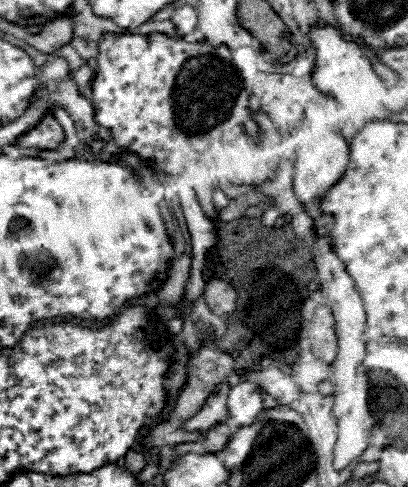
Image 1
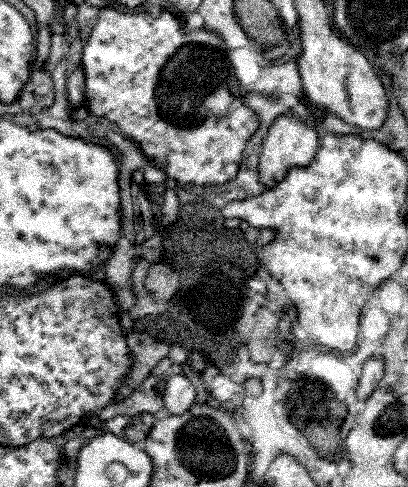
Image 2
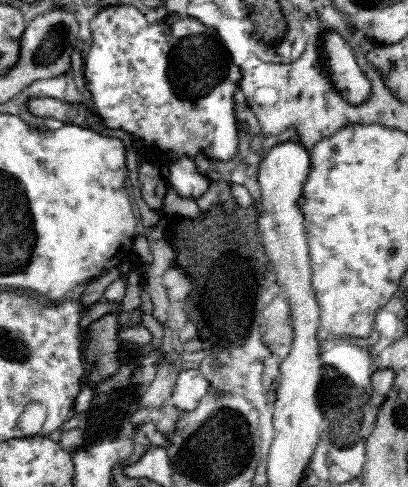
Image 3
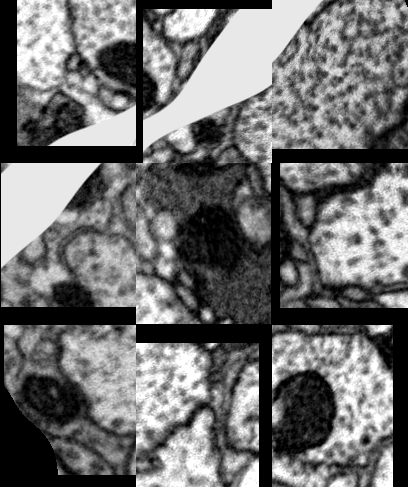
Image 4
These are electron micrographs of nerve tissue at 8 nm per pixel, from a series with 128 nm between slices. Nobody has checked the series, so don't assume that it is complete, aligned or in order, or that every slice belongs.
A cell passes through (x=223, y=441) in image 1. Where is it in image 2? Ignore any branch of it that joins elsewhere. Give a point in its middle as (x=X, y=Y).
(x=141, y=426)

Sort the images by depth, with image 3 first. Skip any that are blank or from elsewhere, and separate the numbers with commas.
3, 1, 2, 4

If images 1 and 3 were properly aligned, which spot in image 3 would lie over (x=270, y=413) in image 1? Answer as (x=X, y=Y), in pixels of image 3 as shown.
(x=214, y=401)

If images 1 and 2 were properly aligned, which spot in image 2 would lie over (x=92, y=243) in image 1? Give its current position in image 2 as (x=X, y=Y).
(x=47, y=219)

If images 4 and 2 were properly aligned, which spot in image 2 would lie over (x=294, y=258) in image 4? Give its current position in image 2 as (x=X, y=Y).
(x=153, y=226)

